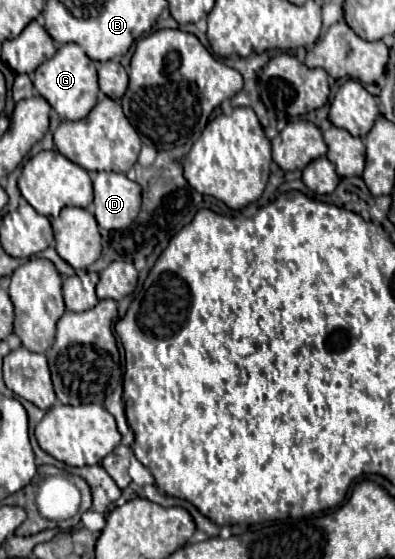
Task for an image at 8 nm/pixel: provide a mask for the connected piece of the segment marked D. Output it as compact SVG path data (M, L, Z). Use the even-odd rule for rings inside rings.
M102 171L94 179L94 217L102 229L126 229L140 211L140 185L124 173Z

